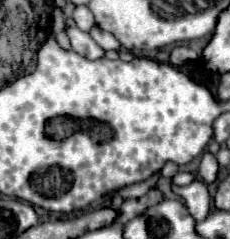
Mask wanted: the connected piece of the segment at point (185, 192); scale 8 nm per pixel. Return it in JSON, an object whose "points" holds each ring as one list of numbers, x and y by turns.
{"points":[[195,179,193,183,181,187,181,197,185,199,185,205,187,205,189,213,195,217,195,221,203,221,209,215,211,197,209,197,209,189,203,181]]}

